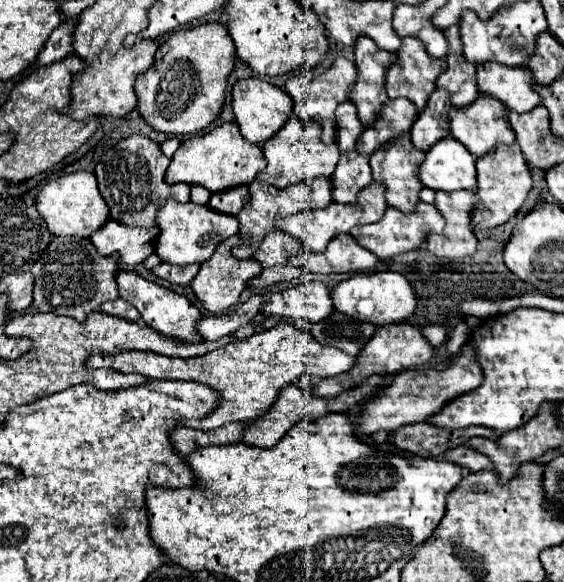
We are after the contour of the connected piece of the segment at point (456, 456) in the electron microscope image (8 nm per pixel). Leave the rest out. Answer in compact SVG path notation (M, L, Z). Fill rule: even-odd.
M457 445L457 447L449 449L443 459L461 465L461 467L467 469L467 471L493 469L493 461L491 461L487 455L475 451L475 449L471 449L471 447L467 447L467 445Z

